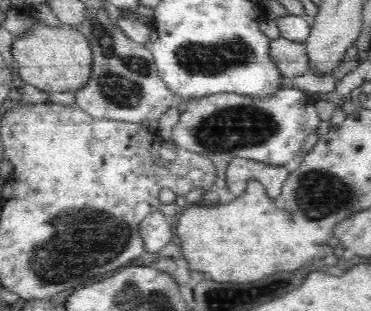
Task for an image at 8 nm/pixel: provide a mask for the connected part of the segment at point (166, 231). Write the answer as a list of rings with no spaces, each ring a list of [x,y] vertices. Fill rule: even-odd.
[[[161,210],[148,214],[139,227],[139,233],[144,240],[146,252],[159,252],[163,246],[173,240],[173,230],[167,222],[168,217]]]

